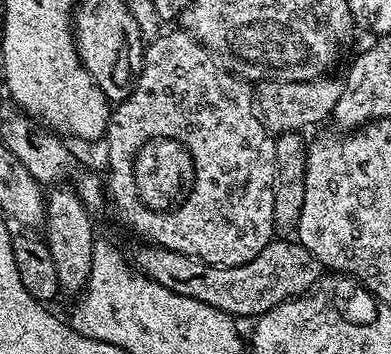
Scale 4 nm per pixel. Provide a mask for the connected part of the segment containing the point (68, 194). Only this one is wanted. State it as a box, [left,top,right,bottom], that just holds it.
[45,187,97,294]

